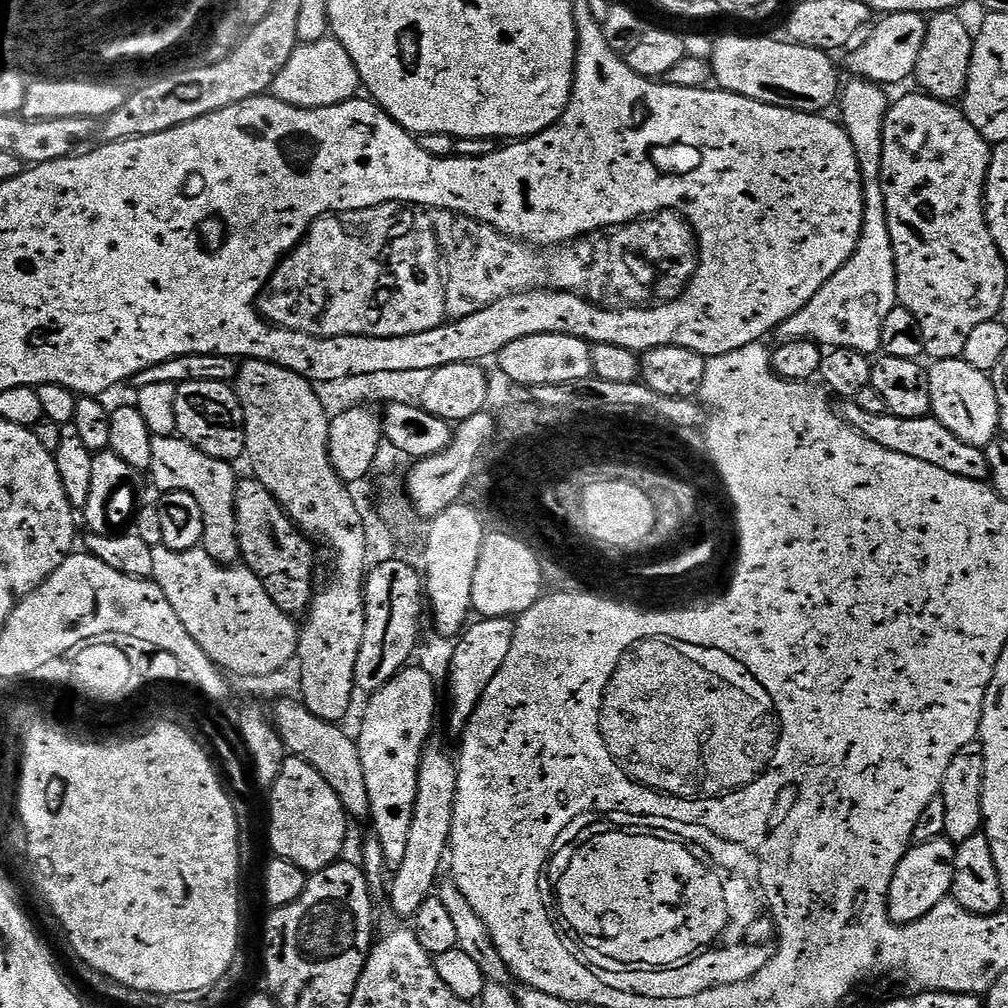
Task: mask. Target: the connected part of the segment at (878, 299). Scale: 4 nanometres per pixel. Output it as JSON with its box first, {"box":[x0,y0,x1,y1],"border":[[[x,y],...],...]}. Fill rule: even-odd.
{"box":[766,78,898,356],"border":[[[857,78],[851,81],[844,90],[840,115],[849,127],[859,153],[861,179],[866,194],[865,231],[856,251],[856,266],[854,262],[848,261],[814,294],[810,302],[775,324],[766,337],[766,344],[769,344],[767,347],[772,350],[809,339],[821,350],[851,348],[866,356],[872,356],[880,344],[883,345],[883,328],[898,303],[898,260],[888,218],[887,200],[881,188],[881,160],[884,153],[882,122],[885,120],[890,98],[885,94],[887,91],[875,82]],[[854,274],[860,274],[860,306],[848,308],[848,276]]]}

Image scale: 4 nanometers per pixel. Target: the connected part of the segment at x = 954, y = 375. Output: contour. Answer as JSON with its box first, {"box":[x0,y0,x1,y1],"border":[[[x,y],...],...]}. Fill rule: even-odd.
{"box":[928,351,1001,449],"border":[[[967,351],[945,352],[935,357],[928,369],[928,393],[932,403],[931,415],[946,430],[950,430],[962,442],[985,449],[1001,431],[999,398],[985,365],[969,356]]]}

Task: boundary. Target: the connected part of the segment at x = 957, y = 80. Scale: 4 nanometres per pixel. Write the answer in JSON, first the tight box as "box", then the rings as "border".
{"box":[914,10,974,102],"border":[[[944,10],[933,13],[927,19],[925,40],[914,73],[915,83],[931,98],[941,102],[954,102],[958,97],[961,99],[971,77],[974,36],[958,15],[957,11]]]}

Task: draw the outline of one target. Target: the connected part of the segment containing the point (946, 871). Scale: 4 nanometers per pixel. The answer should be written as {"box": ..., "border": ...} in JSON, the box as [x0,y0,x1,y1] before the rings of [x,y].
{"box":[888,836,957,924],"border":[[[938,836],[934,840],[918,844],[904,853],[891,880],[888,916],[894,923],[910,924],[926,917],[930,910],[934,910],[937,904],[946,900],[951,893],[957,849],[955,843],[947,837]]]}

